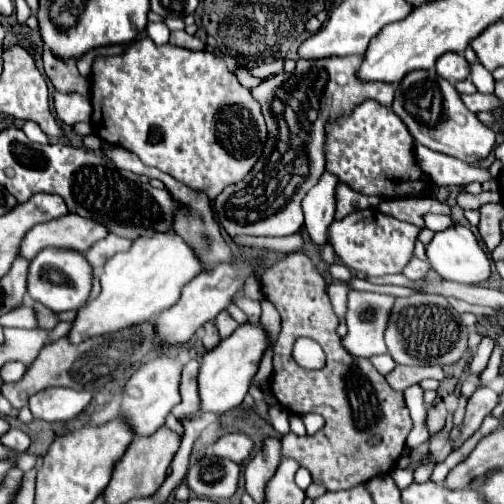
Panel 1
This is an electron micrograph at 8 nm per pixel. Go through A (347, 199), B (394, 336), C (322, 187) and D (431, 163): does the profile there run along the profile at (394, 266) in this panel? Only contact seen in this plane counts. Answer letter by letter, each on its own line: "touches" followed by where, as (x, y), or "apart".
A: touches (354, 211)
B: apart
C: touches (327, 231)
D: apart

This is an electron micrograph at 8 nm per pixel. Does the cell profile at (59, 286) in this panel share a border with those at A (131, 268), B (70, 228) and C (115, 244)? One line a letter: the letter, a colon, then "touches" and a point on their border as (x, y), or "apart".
A: touches (84, 303)
B: touches (58, 248)
C: touches (89, 262)

